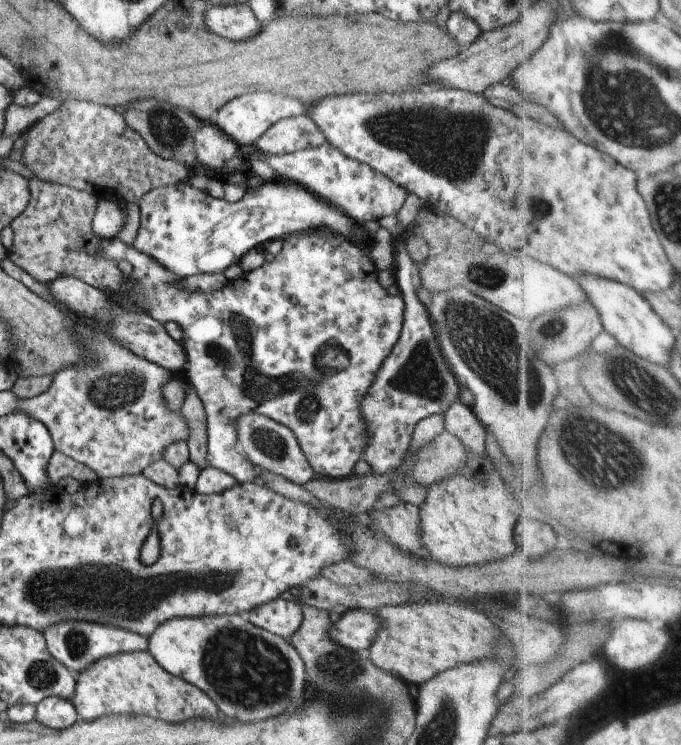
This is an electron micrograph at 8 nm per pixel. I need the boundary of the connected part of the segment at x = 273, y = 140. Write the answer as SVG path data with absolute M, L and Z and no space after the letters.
M292 116L276 122L256 142L259 153L286 155L327 143L324 132L308 116Z

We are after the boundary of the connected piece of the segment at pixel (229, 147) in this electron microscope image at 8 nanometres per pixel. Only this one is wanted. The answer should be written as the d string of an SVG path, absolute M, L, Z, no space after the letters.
M200 122L200 130L194 134L194 152L204 168L221 175L224 162L240 155L239 145L217 128L214 122Z

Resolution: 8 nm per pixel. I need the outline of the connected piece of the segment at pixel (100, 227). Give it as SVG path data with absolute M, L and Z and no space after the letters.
M100 200L91 225L96 238L112 239L116 237L116 232L122 230L126 212L122 212L120 203L123 202Z

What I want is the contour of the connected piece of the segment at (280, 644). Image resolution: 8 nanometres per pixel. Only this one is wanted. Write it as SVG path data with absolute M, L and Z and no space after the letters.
M246 612L175 618L156 628L147 640L148 652L161 668L208 694L230 718L256 722L302 706L306 684L302 658L286 639L252 624Z

